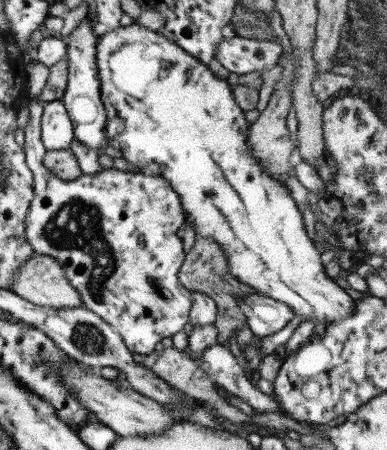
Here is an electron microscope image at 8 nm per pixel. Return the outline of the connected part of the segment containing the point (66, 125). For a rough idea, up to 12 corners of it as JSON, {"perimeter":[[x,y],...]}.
{"perimeter":[[61,100],[45,102],[46,151],[70,149],[74,127]]}

